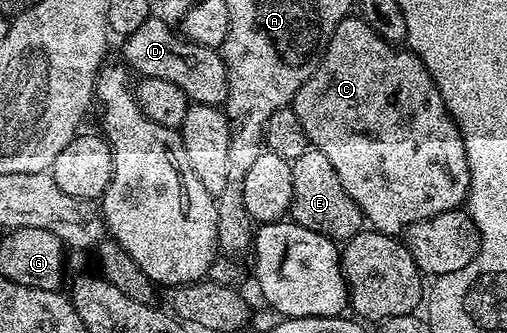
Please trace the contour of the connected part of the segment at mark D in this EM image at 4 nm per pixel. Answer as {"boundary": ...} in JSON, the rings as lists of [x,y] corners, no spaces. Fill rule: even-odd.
{"boundary":[[[149,18],[124,41],[124,60],[137,77],[162,78],[162,82],[174,82],[188,95],[192,104],[223,105],[228,99],[228,71],[223,55],[217,49],[194,44],[179,31],[176,32],[164,20]]]}

